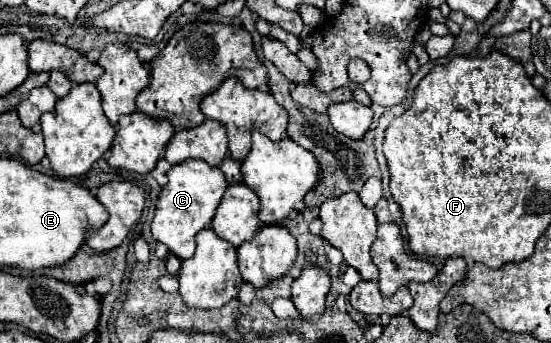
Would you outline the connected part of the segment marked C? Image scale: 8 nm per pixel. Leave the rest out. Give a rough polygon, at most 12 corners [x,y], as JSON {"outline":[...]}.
{"outline":[[185,159],[167,171],[153,239],[179,259],[195,253],[227,179]]}

